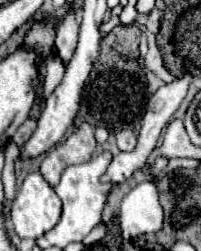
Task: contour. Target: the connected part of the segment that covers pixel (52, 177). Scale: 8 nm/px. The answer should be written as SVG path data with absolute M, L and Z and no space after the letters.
M81 124L65 142L55 146L53 150L47 152L45 160L41 162L41 174L43 178L51 184L57 186L61 172L71 166L71 164L83 164L91 160L95 152L95 138L93 138L93 126L91 124Z

